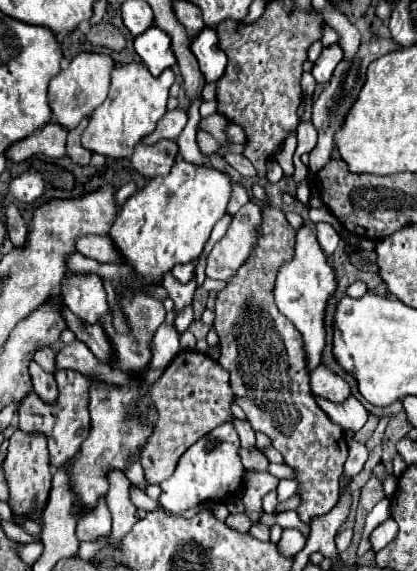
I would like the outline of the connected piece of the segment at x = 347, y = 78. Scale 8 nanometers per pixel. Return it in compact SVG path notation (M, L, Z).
M372 36L368 42L360 44L360 50L352 56L352 58L346 58L342 60L334 74L332 74L332 80L328 82L328 86L322 90L322 94L318 96L318 100L314 102L312 106L312 124L318 132L318 144L316 148L310 152L310 172L318 172L322 166L326 166L330 162L330 152L334 148L334 130L342 126L342 120L344 120L344 114L348 114L348 110L352 108L352 102L356 102L356 94L360 92L360 86L364 84L364 76L366 76L366 68L372 60L396 50L396 42L392 40L386 40L386 38L378 38L378 36Z

